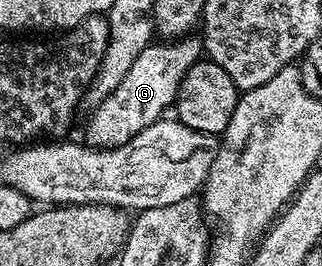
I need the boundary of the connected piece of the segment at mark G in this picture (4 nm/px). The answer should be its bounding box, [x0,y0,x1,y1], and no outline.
[87,34,202,148]

